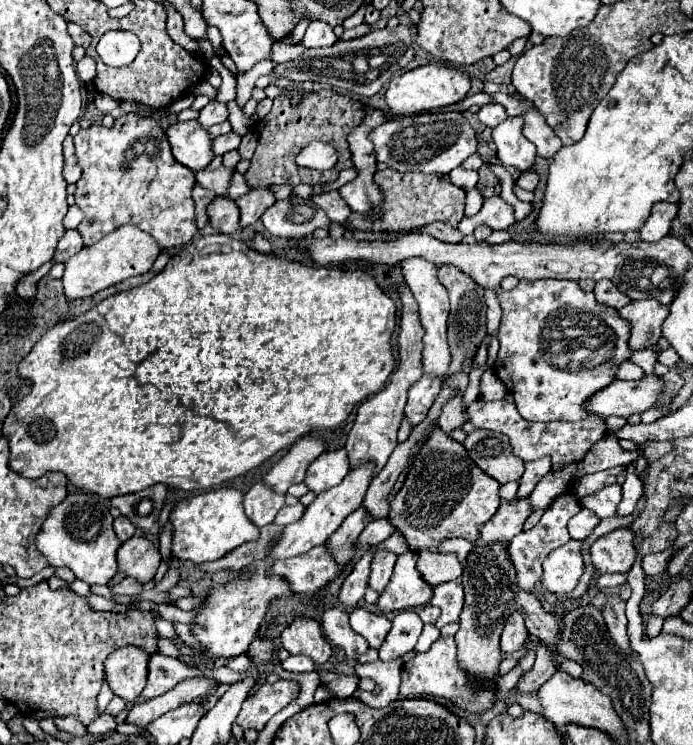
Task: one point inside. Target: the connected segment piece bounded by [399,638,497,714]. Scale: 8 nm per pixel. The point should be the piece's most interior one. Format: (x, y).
(435, 674)

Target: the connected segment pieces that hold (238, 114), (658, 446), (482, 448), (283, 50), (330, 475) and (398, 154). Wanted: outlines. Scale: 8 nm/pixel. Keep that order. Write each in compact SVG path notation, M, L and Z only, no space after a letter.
M229 104L229 122L233 124L233 132L239 134L239 136L247 134L251 130L251 126L253 126L251 118L247 118L237 104Z
M651 441L643 455L650 463L661 458L661 456L665 456L671 448L673 448L673 444L670 441Z
M475 430L467 436L463 446L473 462L499 484L507 484L523 476L523 460L515 458L507 436L491 430Z
M282 41L275 42L272 47L271 60L276 63L285 63L296 60L307 49L302 44L286 45Z
M335 450L335 452L323 452L307 470L305 476L305 484L309 486L311 492L319 494L323 490L333 488L335 484L339 484L345 474L349 472L349 458L347 458L347 450Z
M429 112L405 116L403 120L389 120L371 132L377 160L385 162L397 172L423 172L423 174L449 174L453 168L477 150L475 130L459 112Z

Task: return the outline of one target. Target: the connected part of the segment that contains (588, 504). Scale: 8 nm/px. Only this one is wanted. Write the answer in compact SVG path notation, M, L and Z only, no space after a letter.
M619 484L607 486L607 488L603 488L603 490L595 492L595 494L579 498L579 504L583 508L593 510L599 518L615 516L615 510L617 510L619 502L621 502L621 486Z

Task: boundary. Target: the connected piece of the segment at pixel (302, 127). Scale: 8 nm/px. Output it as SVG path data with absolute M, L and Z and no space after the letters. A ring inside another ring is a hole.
M294 88L285 89L284 93L288 93L287 97L280 95L273 100L273 108L271 112L257 122L255 130L259 134L259 144L257 150L251 158L251 166L247 170L245 182L251 188L257 186L273 186L273 184L329 184L333 180L337 180L339 172L343 168L351 168L351 152L347 148L347 134L363 120L363 106L359 100L353 100L351 96L341 96L333 90L319 90L319 92L306 92ZM298 91L304 94L296 107L291 105L289 94ZM313 140L323 140L329 142L337 154L339 154L339 162L335 164L335 168L319 172L319 170L309 170L309 168L301 168L295 164L295 156L301 148L305 148L309 142Z

